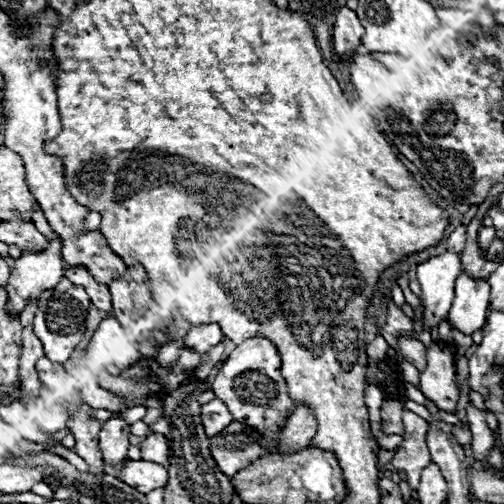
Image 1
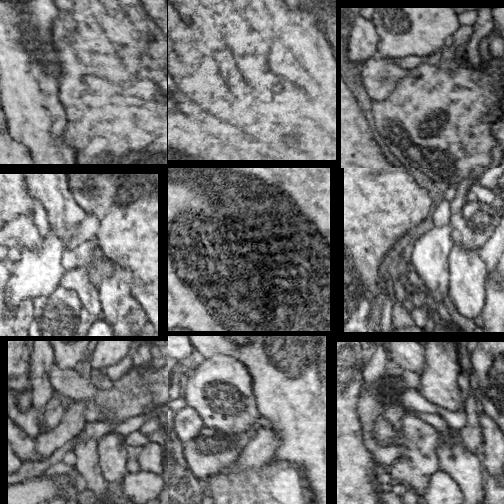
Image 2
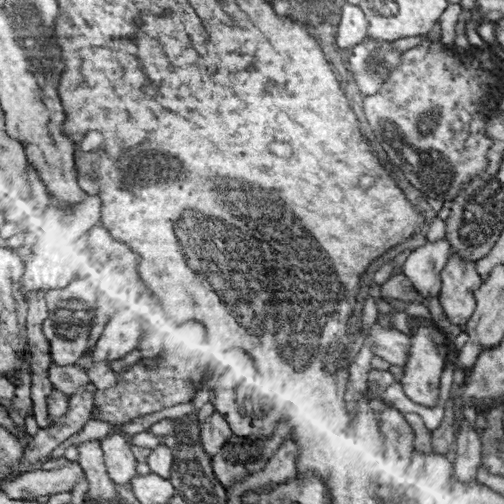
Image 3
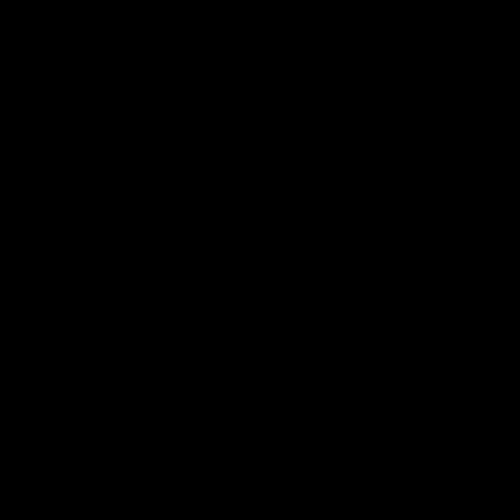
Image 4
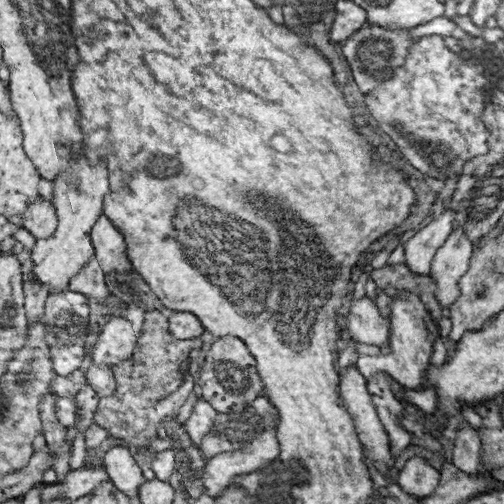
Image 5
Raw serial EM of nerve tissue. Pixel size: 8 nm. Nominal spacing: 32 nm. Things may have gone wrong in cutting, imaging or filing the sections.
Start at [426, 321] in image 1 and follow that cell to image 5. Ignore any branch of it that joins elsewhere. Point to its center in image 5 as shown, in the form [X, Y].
[420, 250]

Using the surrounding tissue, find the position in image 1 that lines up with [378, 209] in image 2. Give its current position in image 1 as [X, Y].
[385, 223]

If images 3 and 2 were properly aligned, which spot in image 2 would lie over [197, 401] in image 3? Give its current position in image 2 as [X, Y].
[169, 397]

